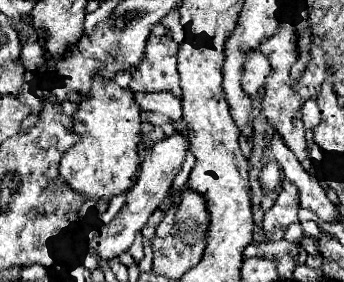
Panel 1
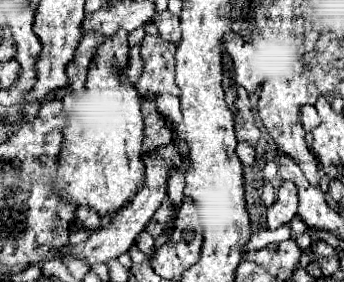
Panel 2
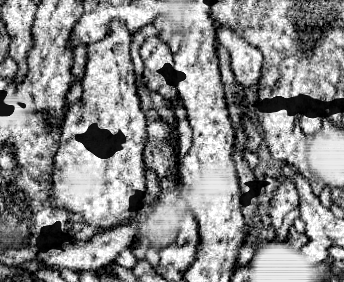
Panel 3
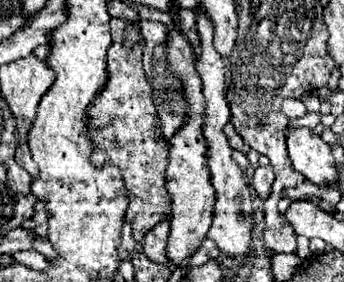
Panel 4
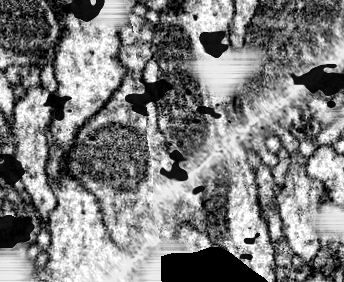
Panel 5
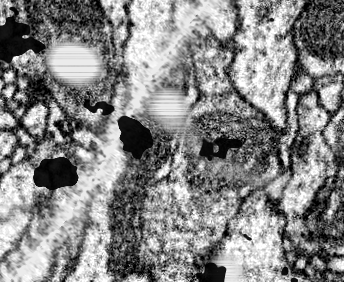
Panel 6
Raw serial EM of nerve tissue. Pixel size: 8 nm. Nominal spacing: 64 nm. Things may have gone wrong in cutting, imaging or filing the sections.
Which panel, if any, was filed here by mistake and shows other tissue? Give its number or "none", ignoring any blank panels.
none

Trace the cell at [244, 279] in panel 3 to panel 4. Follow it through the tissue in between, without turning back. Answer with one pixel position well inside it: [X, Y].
[209, 276]

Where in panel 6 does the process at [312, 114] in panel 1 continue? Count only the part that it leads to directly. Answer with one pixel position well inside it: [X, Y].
[34, 122]

